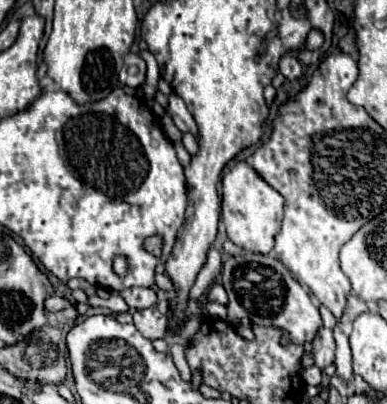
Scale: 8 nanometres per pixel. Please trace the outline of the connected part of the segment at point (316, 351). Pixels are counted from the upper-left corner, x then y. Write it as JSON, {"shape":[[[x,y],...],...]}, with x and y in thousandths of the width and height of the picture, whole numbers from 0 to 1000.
{"shape":[[[827,812],[822,832],[811,837],[811,856],[806,856],[811,901],[827,916],[837,916],[848,901],[863,896],[863,871],[868,871],[868,851],[863,851],[863,837],[858,837],[858,817]]]}

